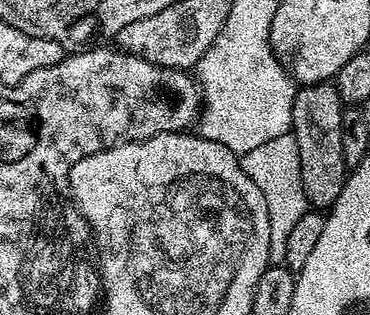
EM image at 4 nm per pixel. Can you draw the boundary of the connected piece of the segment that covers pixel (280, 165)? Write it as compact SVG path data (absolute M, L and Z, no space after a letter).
M288 133L274 137L265 145L242 156L243 172L257 185L259 193L265 197L265 205L269 209L269 237L271 238L271 263L279 265L285 257L285 241L289 241L289 233L293 233L293 225L302 215L307 214L309 204L307 194L303 191L301 177L301 157L297 149L294 134Z

